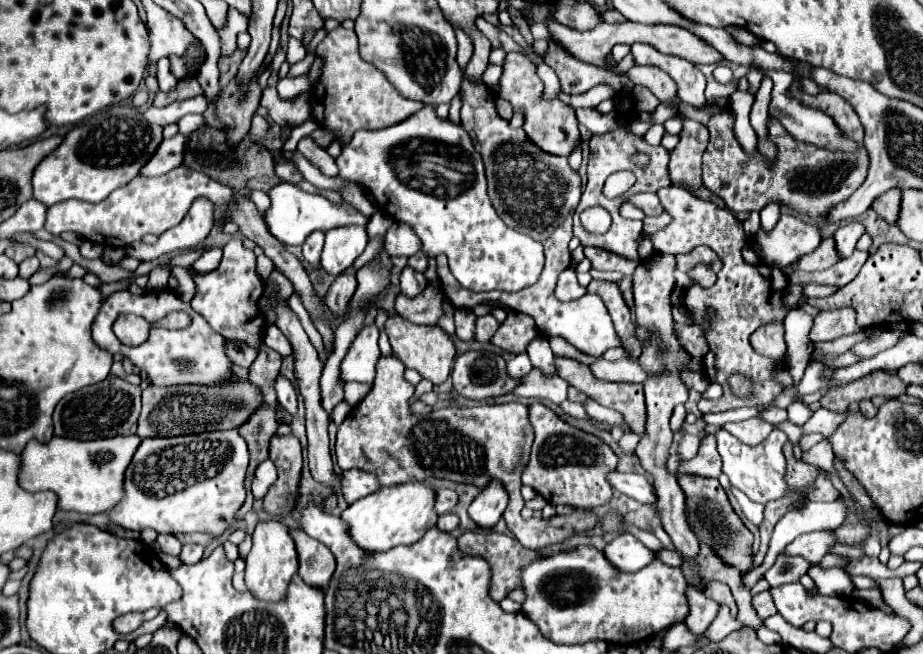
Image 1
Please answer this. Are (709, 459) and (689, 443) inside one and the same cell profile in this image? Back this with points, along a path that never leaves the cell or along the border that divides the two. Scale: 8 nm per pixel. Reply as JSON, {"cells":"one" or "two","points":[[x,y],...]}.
{"cells":"two","points":[[682,462],[691,460],[692,458],[695,458],[697,456],[697,453],[699,452],[701,446],[702,436]]}

